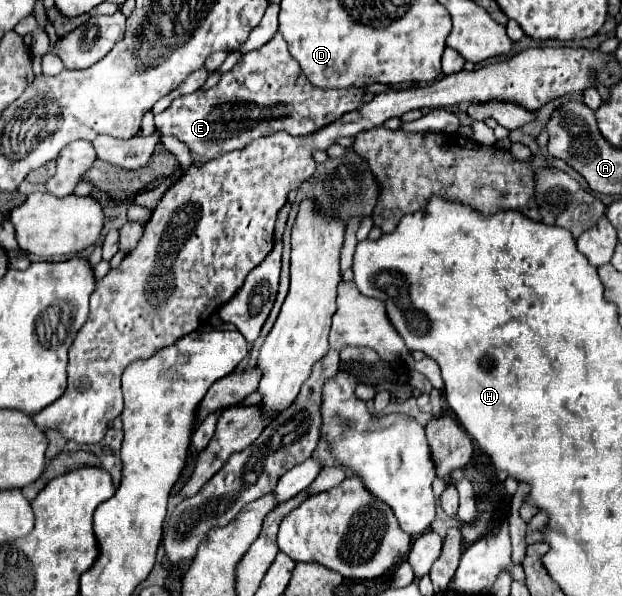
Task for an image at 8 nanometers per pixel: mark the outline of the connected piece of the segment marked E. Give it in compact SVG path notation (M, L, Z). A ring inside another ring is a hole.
M277 33L269 43L263 45L259 51L245 53L237 65L221 75L219 83L211 87L209 91L193 91L185 97L175 99L163 113L155 115L155 125L161 135L175 135L181 143L189 147L191 153L191 165L203 165L223 153L243 149L247 143L251 143L257 137L271 135L275 131L287 131L295 137L307 137L319 131L321 127L327 127L329 123L337 121L341 115L357 109L363 99L363 89L349 87L349 89L321 89L307 81L307 77L301 73L301 67L295 59L291 59L291 53L287 51L287 43L281 33Z

